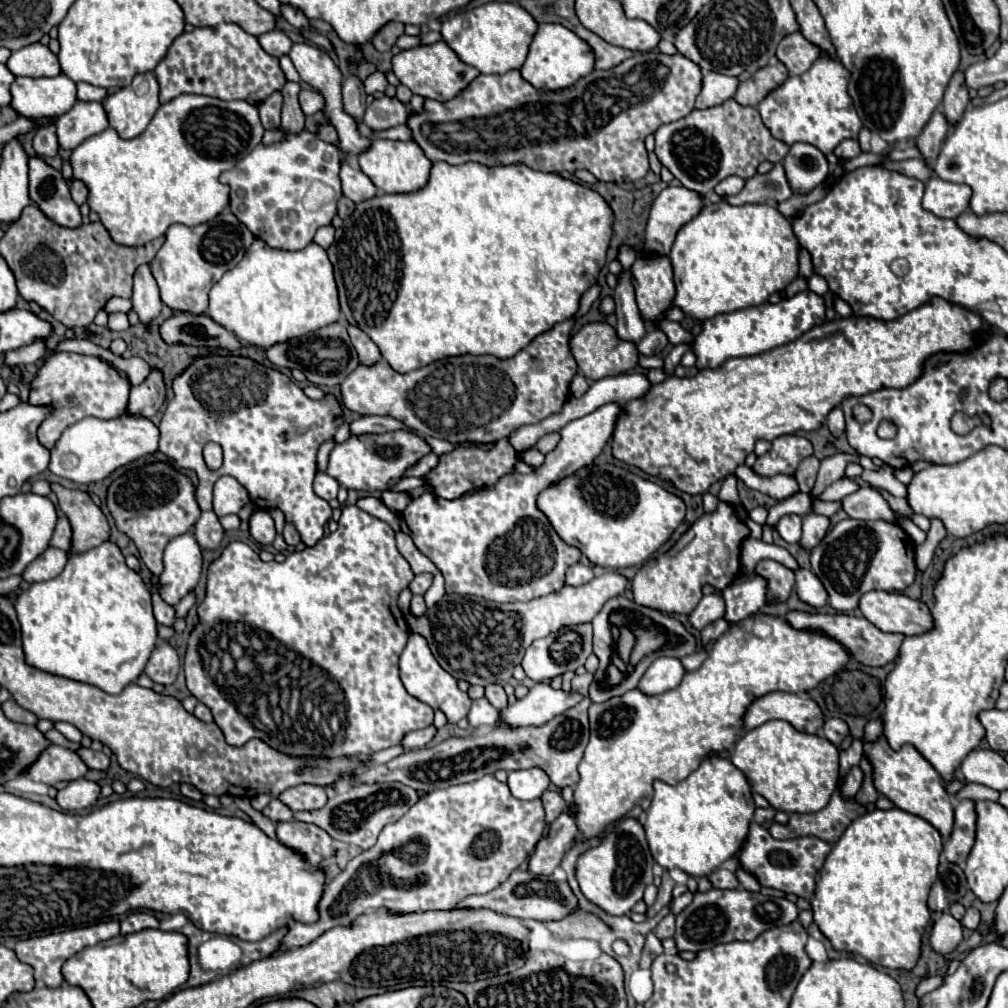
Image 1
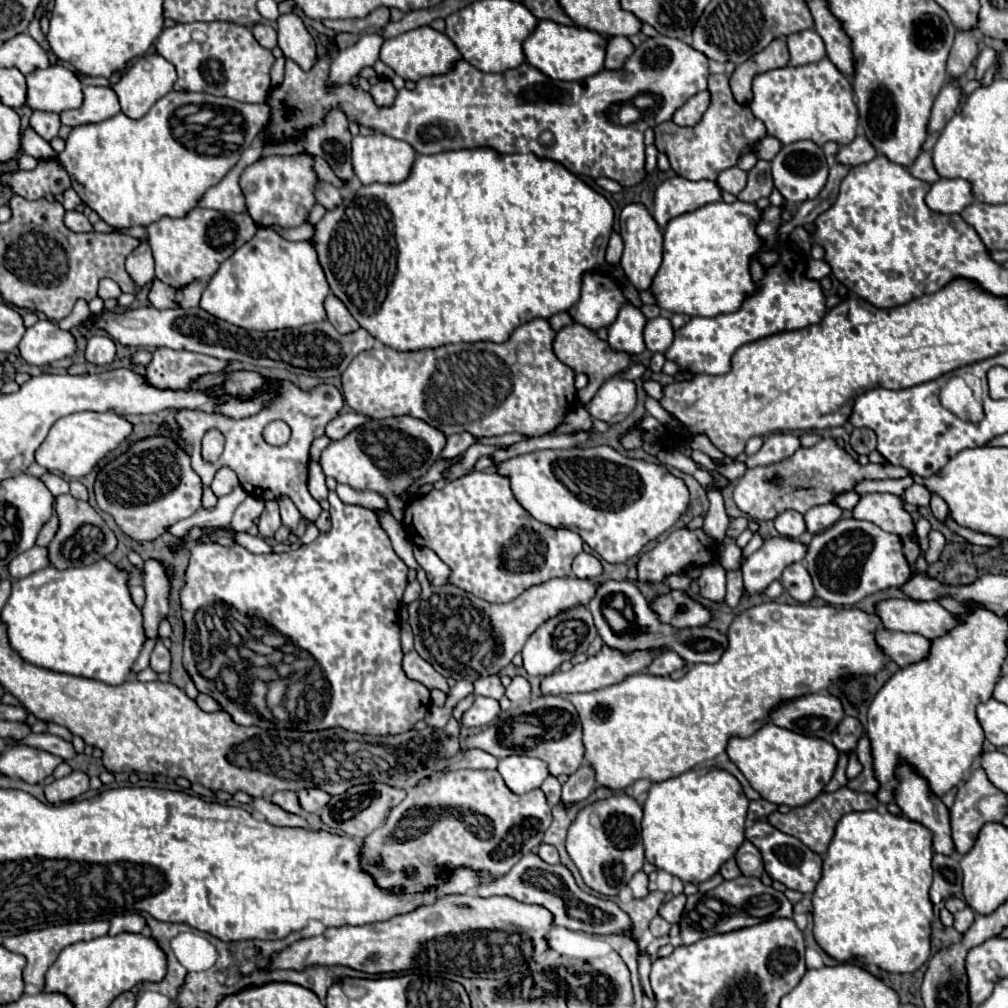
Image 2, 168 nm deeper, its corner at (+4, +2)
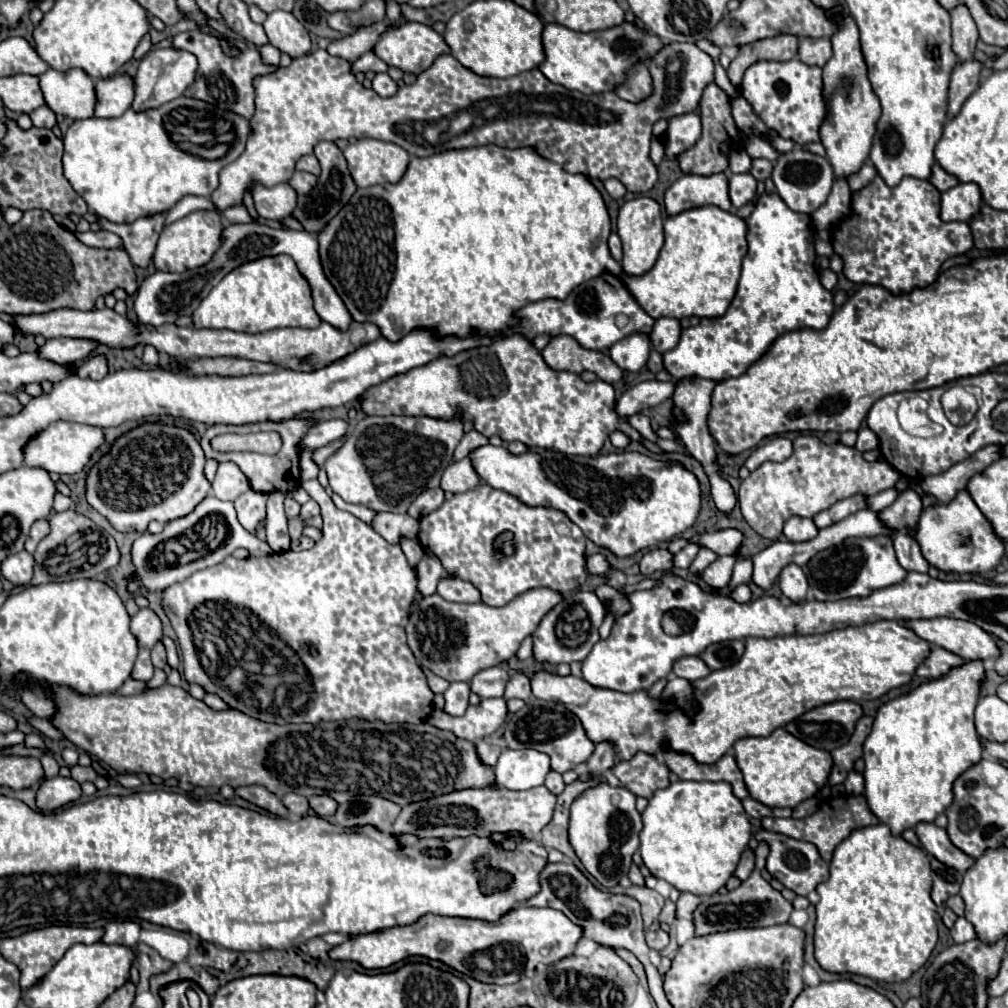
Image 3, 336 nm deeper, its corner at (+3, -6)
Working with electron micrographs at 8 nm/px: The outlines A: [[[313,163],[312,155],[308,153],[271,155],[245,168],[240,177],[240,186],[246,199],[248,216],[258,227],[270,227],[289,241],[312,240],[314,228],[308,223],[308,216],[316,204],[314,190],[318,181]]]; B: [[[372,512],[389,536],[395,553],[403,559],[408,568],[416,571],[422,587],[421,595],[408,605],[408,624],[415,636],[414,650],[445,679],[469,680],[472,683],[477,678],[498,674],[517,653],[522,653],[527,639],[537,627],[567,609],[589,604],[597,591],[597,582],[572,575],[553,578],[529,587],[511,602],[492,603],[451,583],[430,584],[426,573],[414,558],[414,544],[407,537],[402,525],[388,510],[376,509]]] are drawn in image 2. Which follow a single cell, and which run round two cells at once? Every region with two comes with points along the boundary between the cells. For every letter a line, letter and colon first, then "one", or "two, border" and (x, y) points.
A: two, border (307, 222), (288, 227), (274, 225), (271, 228)
B: one

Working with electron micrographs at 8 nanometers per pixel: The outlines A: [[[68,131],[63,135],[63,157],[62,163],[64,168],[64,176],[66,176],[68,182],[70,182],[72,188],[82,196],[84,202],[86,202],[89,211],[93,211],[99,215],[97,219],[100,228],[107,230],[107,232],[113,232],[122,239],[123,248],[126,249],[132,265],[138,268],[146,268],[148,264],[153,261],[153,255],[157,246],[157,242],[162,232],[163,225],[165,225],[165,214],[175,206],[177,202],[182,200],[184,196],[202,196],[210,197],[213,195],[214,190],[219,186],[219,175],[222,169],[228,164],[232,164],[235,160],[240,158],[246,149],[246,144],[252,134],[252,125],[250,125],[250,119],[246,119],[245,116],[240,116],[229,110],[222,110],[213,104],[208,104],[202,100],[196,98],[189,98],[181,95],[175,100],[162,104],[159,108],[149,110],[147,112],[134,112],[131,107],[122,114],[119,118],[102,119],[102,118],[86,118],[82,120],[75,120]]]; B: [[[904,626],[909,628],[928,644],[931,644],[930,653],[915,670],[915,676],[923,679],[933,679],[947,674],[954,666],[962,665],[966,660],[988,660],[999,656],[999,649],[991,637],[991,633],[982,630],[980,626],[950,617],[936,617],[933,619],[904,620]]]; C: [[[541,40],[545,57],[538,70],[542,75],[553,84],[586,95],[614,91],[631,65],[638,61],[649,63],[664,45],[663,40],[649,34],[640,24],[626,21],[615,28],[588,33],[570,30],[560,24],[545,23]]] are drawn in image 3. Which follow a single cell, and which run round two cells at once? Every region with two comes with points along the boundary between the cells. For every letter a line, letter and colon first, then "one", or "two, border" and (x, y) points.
A: two, border (164, 215), (154, 214), (141, 217), (130, 223), (116, 223), (105, 217), (99, 217)
B: two, border (931, 646), (940, 645), (965, 660)
C: one

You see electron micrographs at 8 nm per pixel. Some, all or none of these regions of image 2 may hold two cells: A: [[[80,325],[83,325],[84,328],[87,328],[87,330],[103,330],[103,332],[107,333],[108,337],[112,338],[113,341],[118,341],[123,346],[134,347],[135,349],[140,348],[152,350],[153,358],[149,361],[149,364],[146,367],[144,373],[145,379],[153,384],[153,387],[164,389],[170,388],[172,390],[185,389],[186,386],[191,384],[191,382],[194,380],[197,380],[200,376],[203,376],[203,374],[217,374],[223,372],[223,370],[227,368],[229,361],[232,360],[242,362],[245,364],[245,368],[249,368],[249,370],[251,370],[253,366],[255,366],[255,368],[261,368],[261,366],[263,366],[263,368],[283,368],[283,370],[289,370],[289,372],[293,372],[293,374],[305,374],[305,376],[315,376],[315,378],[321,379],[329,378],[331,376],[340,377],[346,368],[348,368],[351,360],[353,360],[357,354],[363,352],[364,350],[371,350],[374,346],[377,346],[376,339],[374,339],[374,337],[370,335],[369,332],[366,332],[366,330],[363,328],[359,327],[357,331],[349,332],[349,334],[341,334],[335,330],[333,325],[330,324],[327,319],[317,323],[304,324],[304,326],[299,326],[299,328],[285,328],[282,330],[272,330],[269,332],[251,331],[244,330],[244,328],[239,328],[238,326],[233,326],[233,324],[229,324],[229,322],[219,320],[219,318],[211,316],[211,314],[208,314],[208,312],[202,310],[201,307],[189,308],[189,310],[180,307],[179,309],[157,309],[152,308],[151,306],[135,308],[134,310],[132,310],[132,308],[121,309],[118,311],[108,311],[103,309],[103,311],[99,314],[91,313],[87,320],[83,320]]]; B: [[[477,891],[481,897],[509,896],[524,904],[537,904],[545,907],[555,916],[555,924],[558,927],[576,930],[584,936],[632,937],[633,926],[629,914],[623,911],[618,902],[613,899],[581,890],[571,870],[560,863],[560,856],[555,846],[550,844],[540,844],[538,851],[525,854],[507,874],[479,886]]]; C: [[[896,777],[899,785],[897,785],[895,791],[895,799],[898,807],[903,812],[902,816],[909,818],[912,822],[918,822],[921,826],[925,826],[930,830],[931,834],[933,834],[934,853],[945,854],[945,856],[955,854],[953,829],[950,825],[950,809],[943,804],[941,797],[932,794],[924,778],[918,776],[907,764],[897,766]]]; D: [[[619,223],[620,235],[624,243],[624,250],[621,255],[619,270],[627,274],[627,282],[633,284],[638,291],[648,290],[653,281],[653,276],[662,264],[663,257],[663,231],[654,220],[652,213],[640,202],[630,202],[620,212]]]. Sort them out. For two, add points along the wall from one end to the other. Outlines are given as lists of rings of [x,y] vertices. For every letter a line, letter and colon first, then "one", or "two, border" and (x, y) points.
A: two, border (152, 350), (156, 347), (164, 346), (172, 349), (204, 353), (228, 361)
B: two, border (534, 852), (548, 863), (560, 863)
C: one
D: one

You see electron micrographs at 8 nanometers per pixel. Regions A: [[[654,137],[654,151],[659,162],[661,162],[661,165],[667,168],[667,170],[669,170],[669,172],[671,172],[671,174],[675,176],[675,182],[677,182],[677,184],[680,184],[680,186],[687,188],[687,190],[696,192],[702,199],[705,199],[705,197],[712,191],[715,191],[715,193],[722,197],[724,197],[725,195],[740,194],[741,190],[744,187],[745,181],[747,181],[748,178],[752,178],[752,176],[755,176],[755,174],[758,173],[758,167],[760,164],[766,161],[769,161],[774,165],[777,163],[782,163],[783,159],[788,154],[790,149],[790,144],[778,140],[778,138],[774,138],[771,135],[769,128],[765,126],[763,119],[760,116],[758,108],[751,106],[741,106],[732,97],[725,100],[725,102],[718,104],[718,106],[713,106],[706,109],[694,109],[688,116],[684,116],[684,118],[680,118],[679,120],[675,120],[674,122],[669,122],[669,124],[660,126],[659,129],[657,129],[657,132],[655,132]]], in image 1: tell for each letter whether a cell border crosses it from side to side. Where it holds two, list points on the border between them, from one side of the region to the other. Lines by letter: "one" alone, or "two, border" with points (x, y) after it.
A: two, border (746, 180), (738, 175), (729, 175), (714, 190)

